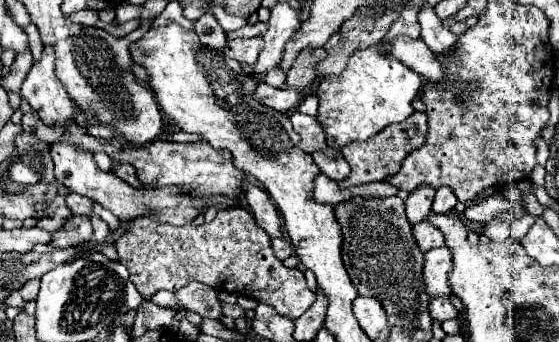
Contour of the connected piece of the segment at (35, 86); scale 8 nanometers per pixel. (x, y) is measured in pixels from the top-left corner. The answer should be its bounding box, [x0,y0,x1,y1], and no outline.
[20,49,76,131]

